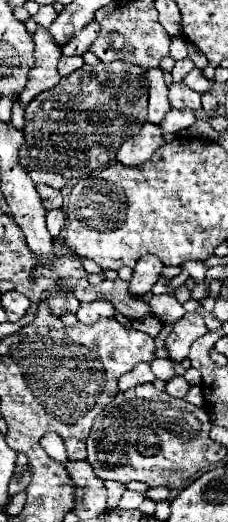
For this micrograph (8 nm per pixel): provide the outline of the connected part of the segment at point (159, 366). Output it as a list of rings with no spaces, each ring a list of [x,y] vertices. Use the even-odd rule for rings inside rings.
[[[156,358],[150,362],[150,368],[157,378],[165,382],[176,375],[173,364],[169,359]]]

